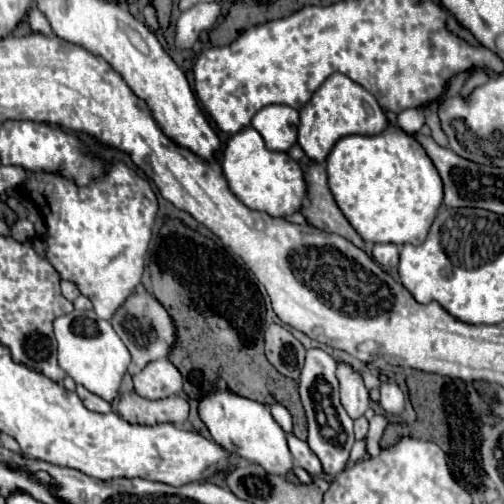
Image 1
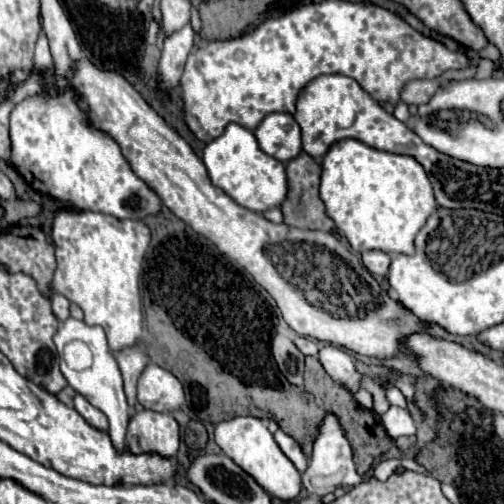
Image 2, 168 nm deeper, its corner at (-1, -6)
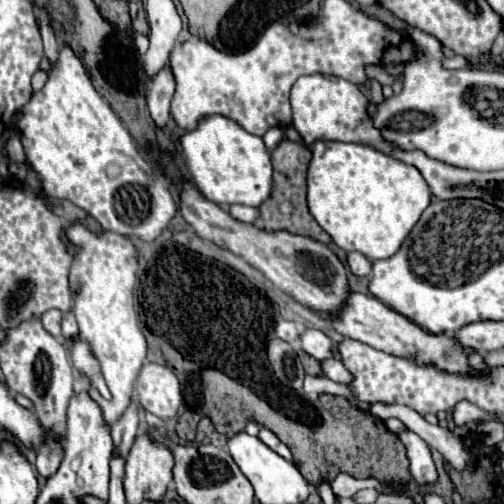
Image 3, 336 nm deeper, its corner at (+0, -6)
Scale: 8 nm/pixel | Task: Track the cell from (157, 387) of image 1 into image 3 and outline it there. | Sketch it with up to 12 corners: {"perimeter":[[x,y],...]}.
{"perimeter":[[145,363],[135,391],[143,409],[175,417],[183,401],[165,365]]}

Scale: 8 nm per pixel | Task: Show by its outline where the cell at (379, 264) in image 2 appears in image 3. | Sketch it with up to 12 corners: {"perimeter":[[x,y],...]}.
{"perimeter":[[347,253],[345,263],[357,277],[371,273],[371,263],[361,253]]}

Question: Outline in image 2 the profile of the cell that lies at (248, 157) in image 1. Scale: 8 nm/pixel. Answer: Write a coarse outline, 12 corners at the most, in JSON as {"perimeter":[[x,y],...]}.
{"perimeter":[[230,123],[206,145],[212,183],[264,213],[286,199],[286,165]]}

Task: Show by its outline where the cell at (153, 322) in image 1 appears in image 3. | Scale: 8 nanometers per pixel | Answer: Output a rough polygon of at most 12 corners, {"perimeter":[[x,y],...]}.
{"perimeter":[[137,405],[111,427],[113,455],[127,457],[139,431]]}

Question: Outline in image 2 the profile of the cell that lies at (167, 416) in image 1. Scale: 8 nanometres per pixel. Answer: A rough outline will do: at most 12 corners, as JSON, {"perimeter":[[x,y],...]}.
{"perimeter":[[136,411],[126,445],[132,453],[174,457],[180,425],[172,413]]}

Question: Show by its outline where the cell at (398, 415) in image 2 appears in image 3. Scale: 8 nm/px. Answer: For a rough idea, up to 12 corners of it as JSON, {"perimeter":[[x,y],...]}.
{"perimeter":[[411,431],[401,433],[417,487],[435,485],[437,469],[429,445]]}

